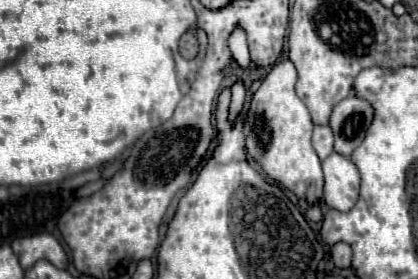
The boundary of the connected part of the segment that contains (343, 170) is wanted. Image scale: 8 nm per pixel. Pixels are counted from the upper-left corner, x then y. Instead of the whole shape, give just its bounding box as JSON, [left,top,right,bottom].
[322,153,360,211]

